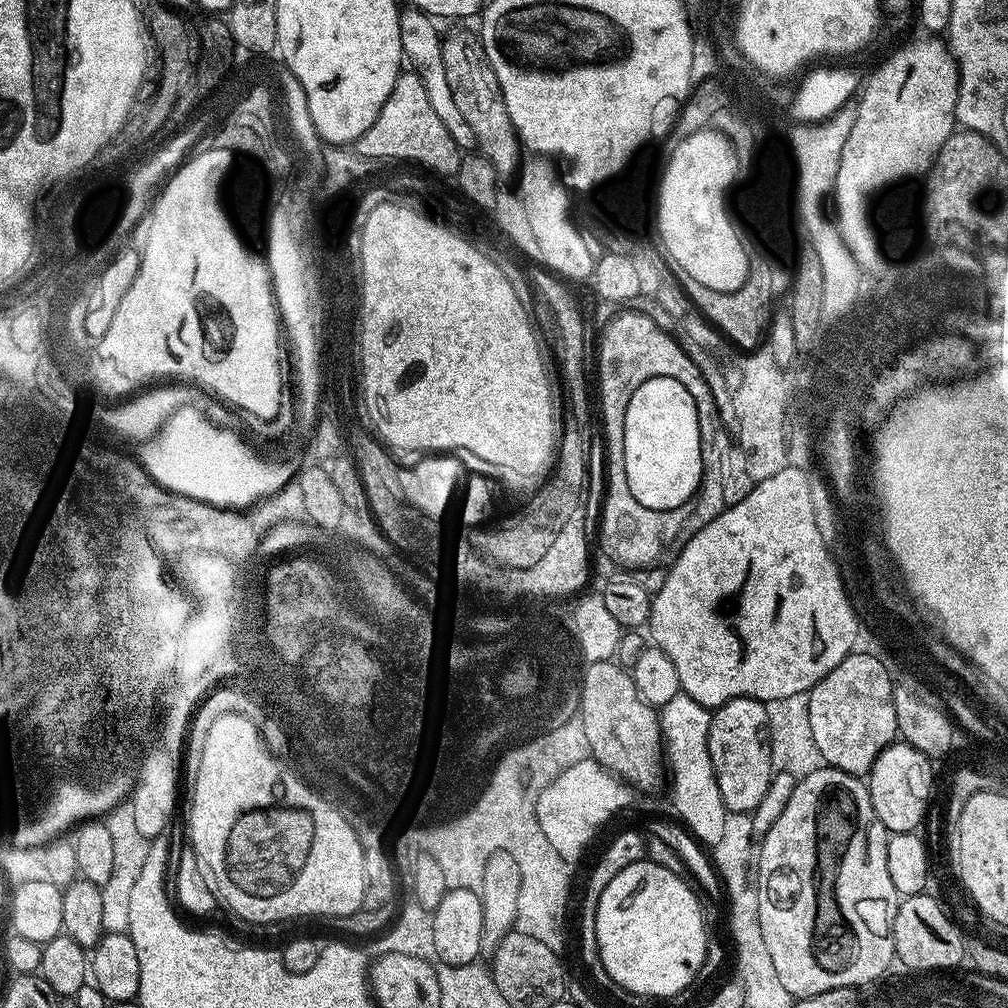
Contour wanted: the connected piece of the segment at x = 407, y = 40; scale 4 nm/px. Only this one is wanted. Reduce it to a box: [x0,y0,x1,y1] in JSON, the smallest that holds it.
[400,9,476,152]

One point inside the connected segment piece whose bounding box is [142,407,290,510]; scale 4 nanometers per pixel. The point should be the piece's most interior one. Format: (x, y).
(189, 458)

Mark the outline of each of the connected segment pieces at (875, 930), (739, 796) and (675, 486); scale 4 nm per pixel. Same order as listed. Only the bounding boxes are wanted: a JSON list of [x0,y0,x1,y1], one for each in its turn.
[[754,766,901,996],[710,696,773,813],[626,380,703,510]]

